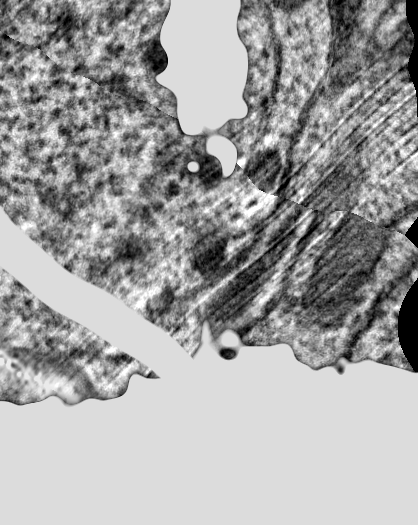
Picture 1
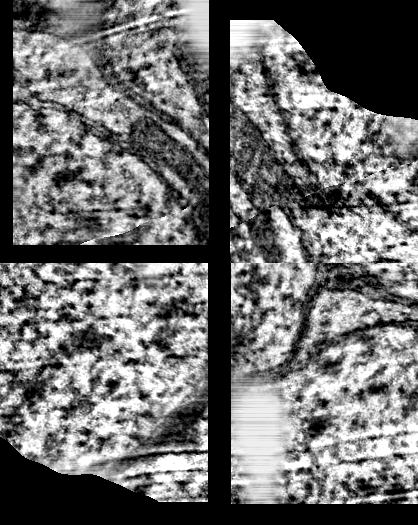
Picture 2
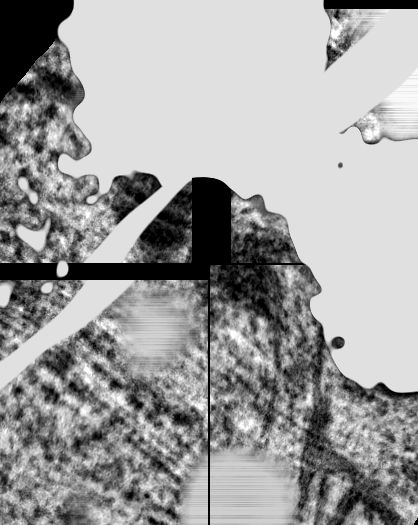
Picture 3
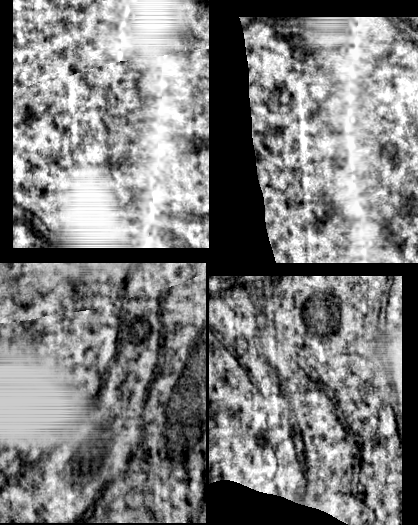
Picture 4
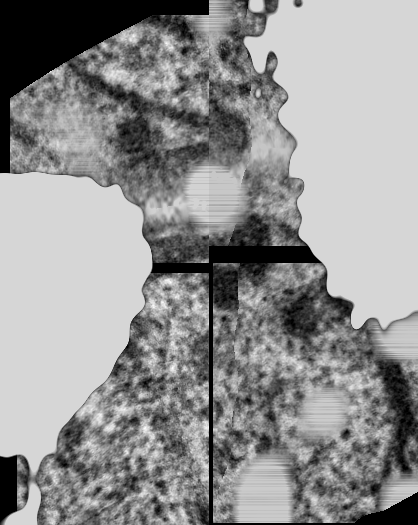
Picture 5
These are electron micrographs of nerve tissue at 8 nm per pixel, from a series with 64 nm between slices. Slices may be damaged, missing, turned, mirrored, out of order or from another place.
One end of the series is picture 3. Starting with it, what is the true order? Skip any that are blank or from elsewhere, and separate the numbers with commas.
3, 5, 2, 1, 4

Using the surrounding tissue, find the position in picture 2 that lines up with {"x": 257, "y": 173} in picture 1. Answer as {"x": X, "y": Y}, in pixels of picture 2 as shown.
{"x": 149, "y": 145}

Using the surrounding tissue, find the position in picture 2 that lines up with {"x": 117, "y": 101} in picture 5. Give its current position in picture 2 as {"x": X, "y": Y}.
{"x": 260, "y": 68}

